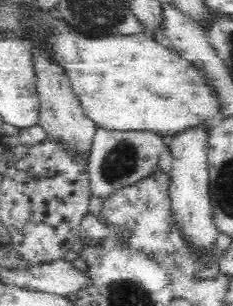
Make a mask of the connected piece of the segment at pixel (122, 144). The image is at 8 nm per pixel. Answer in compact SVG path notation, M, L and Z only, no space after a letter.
M97 127L86 162L91 195L105 199L114 190L149 176L157 170L163 147L163 136L150 130L113 131Z

